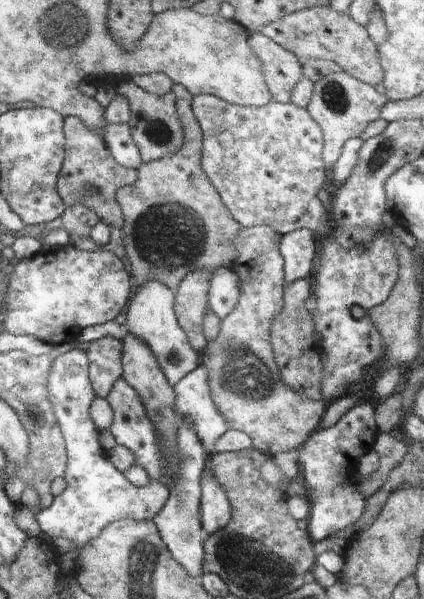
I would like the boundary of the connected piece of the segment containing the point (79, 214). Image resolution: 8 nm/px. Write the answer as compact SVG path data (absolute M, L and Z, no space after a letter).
M86 206L65 208L62 214L62 227L70 238L69 245L79 250L94 251L94 242L89 238L91 229L100 222L96 212Z

